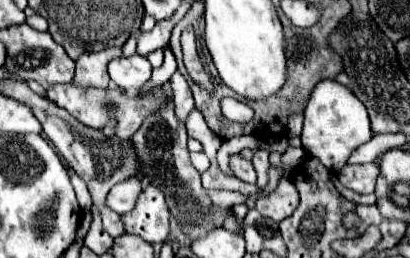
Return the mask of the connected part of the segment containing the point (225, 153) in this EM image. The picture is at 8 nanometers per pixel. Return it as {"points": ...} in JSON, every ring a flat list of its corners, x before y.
{"points":[[256,135,232,137,232,139,222,141,222,147,218,149,218,165,220,165,220,169,222,169,226,175,232,175,232,171,230,171,230,167,228,167,230,155,240,153,242,149,256,149,256,147,258,147,258,141,260,141,260,139,258,139]]}

